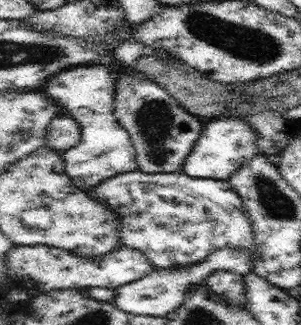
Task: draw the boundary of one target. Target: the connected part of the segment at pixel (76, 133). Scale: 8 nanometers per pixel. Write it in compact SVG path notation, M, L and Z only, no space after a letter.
M59 114L49 130L49 146L66 151L78 146L83 139L83 128L70 114Z

